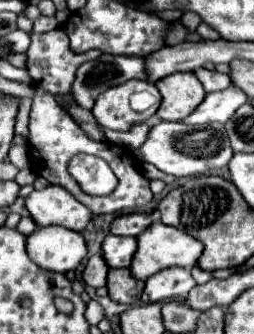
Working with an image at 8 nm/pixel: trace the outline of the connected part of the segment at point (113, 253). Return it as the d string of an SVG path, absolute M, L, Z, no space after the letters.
M108 235L102 243L102 255L110 267L130 267L134 253L136 253L134 237Z

